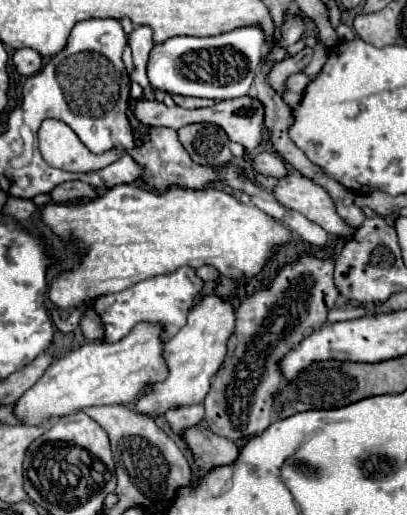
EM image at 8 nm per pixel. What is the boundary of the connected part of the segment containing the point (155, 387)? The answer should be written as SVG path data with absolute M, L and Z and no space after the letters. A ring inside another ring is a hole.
M214 294L202 298L202 302L188 314L188 322L184 324L184 328L168 344L164 344L162 356L168 366L168 376L160 382L150 384L148 390L138 396L136 412L148 418L158 418L172 408L184 408L204 402L204 396L210 390L210 380L224 360L224 348L228 336L232 334L234 318L234 308L222 298Z

